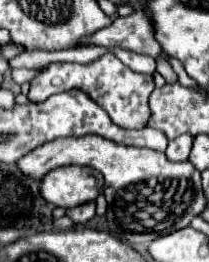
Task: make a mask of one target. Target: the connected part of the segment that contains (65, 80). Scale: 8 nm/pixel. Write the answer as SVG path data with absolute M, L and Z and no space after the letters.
M107 53L89 65L51 63L49 67L45 67L39 73L37 79L31 81L29 99L33 103L41 103L51 95L61 93L61 91L69 91L69 89L87 91L87 95L111 117L111 121L115 125L119 125L123 129L143 129L149 121L149 95L155 89L155 83L153 83L151 75L131 71L117 57Z

